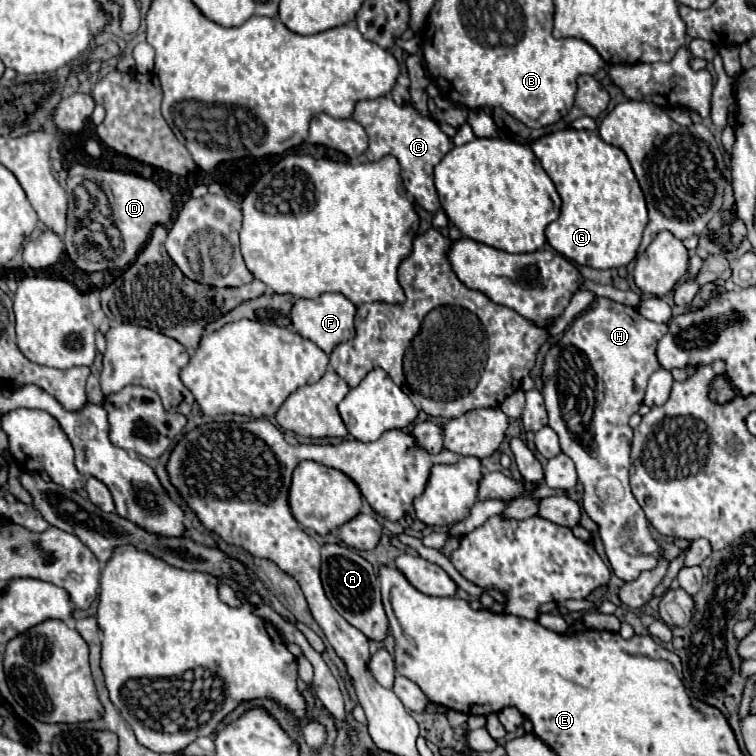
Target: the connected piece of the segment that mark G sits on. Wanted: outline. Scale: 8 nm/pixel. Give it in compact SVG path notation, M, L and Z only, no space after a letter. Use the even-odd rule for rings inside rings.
M576 128L538 138L532 152L562 198L560 216L546 228L548 244L580 266L620 268L630 264L648 224L648 212L626 154L600 140L596 132Z

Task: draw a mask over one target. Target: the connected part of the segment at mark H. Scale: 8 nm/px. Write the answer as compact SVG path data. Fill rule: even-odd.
M598 298L562 338L550 344L544 356L542 394L548 426L558 434L562 452L576 464L578 480L584 486L582 508L600 528L600 540L614 574L626 582L636 580L644 570L652 570L662 558L644 510L628 484L632 444L628 418L642 406L646 382L660 368L656 344L666 332L666 324L646 320L636 308Z

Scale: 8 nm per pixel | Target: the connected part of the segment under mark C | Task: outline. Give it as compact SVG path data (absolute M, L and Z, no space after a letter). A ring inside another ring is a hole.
M376 98L376 100L362 100L356 104L354 116L352 116L368 134L370 146L366 150L368 160L380 160L382 156L390 154L396 156L402 168L402 182L408 194L414 196L414 200L428 212L436 212L440 208L438 194L434 188L434 166L444 158L444 154L454 146L452 140L440 130L438 122L432 118L422 116L414 106L398 106L392 98Z

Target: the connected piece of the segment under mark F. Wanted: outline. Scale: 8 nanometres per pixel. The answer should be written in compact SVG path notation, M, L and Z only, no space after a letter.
M322 294L316 300L296 300L290 312L292 328L302 336L312 340L326 354L334 350L334 346L350 340L354 336L354 314L356 306L342 294Z

